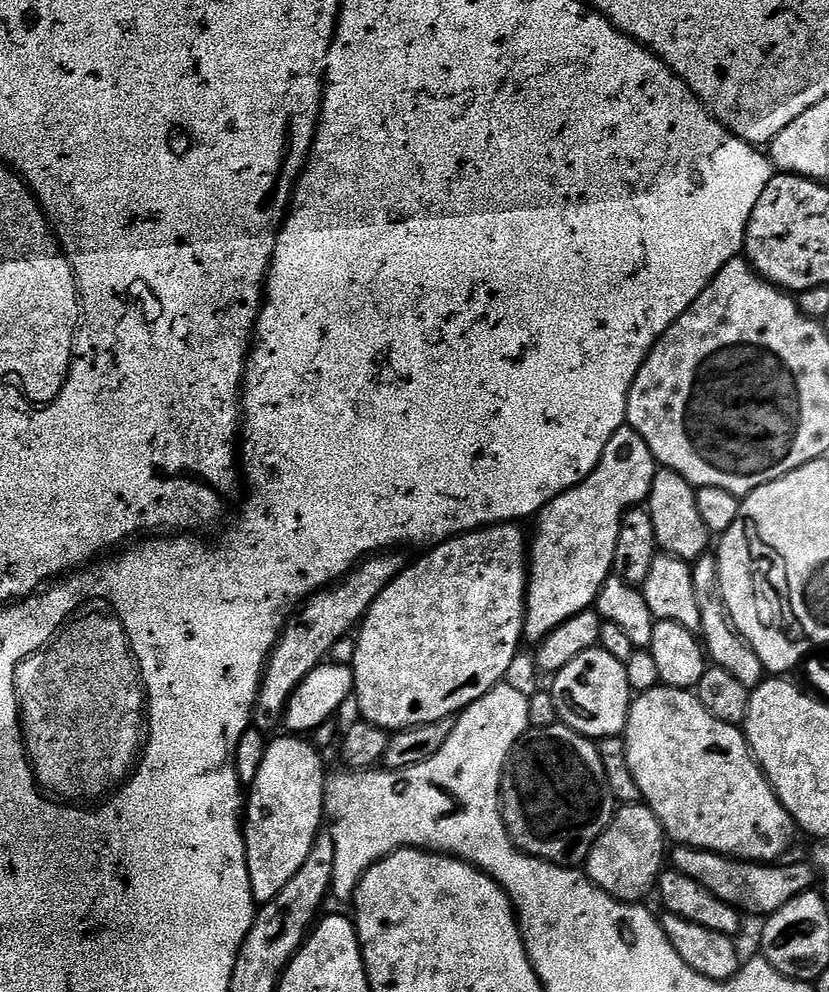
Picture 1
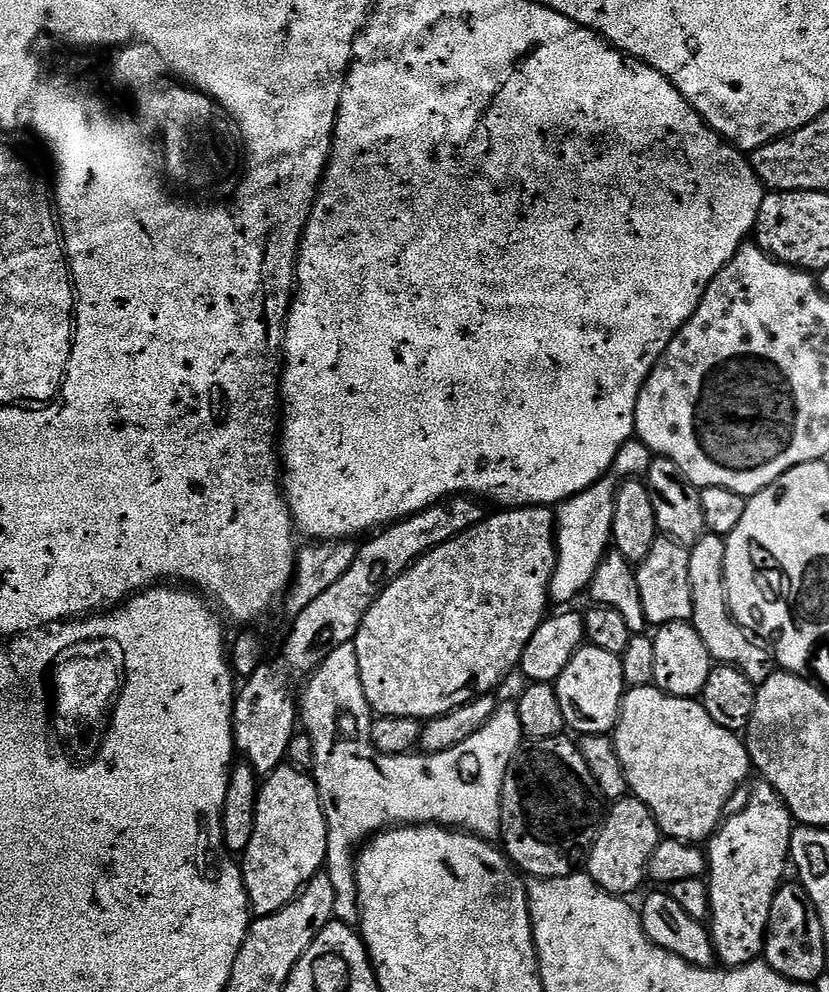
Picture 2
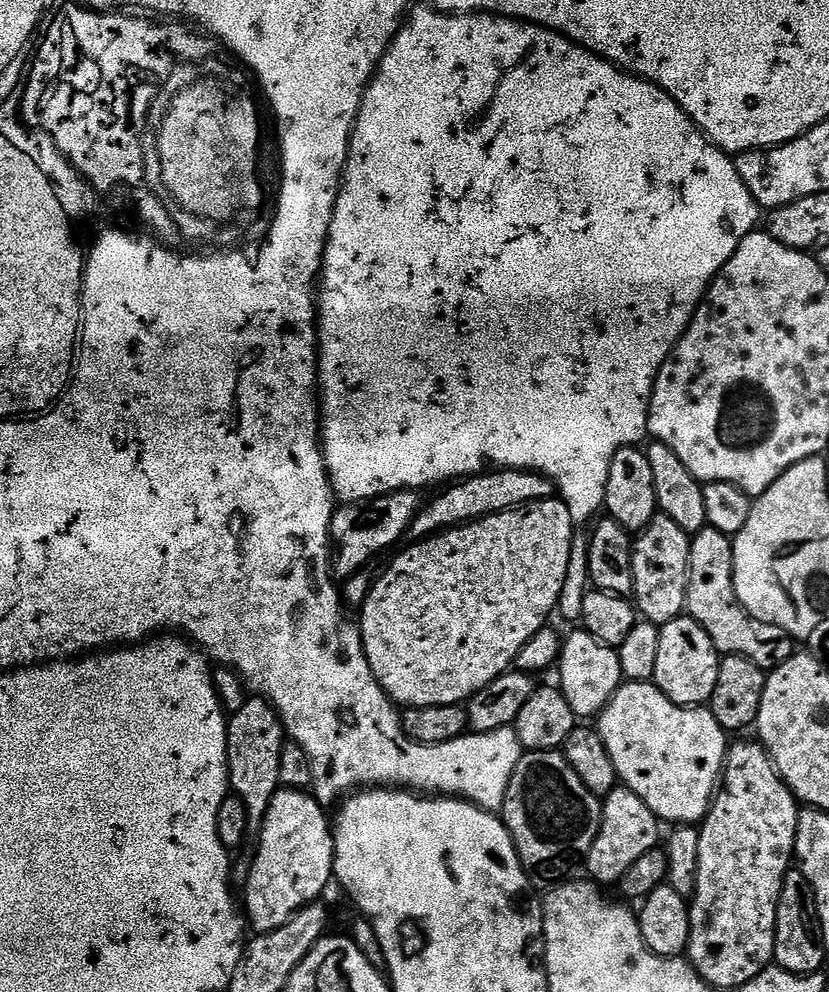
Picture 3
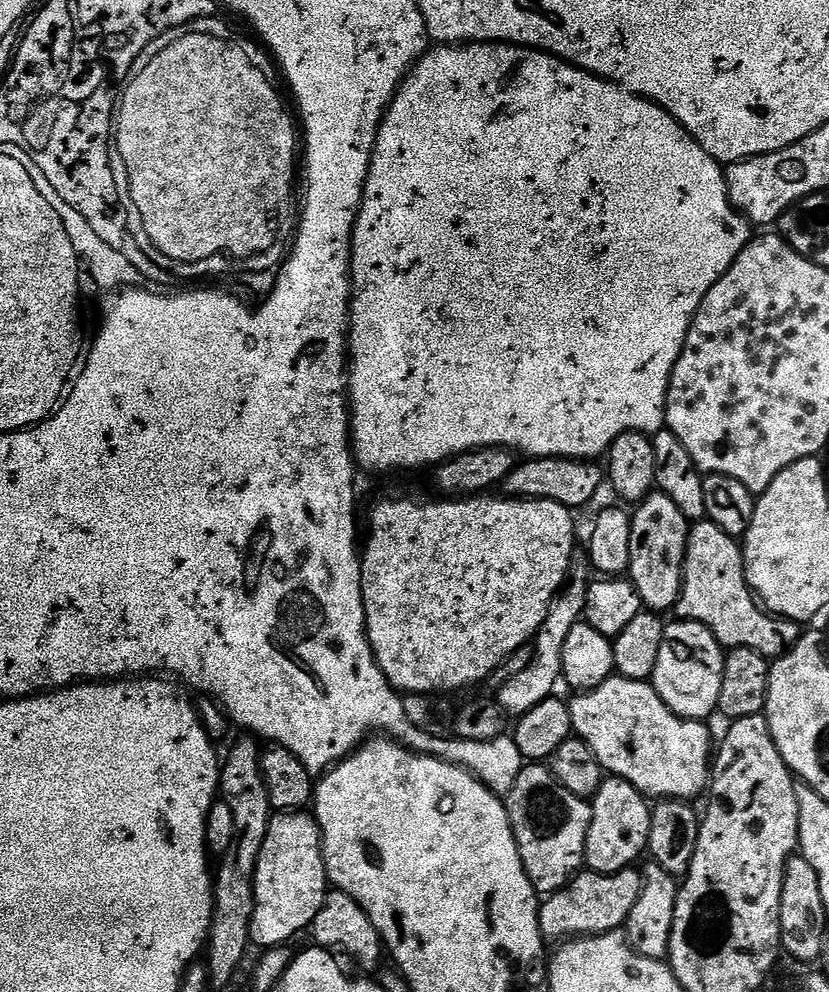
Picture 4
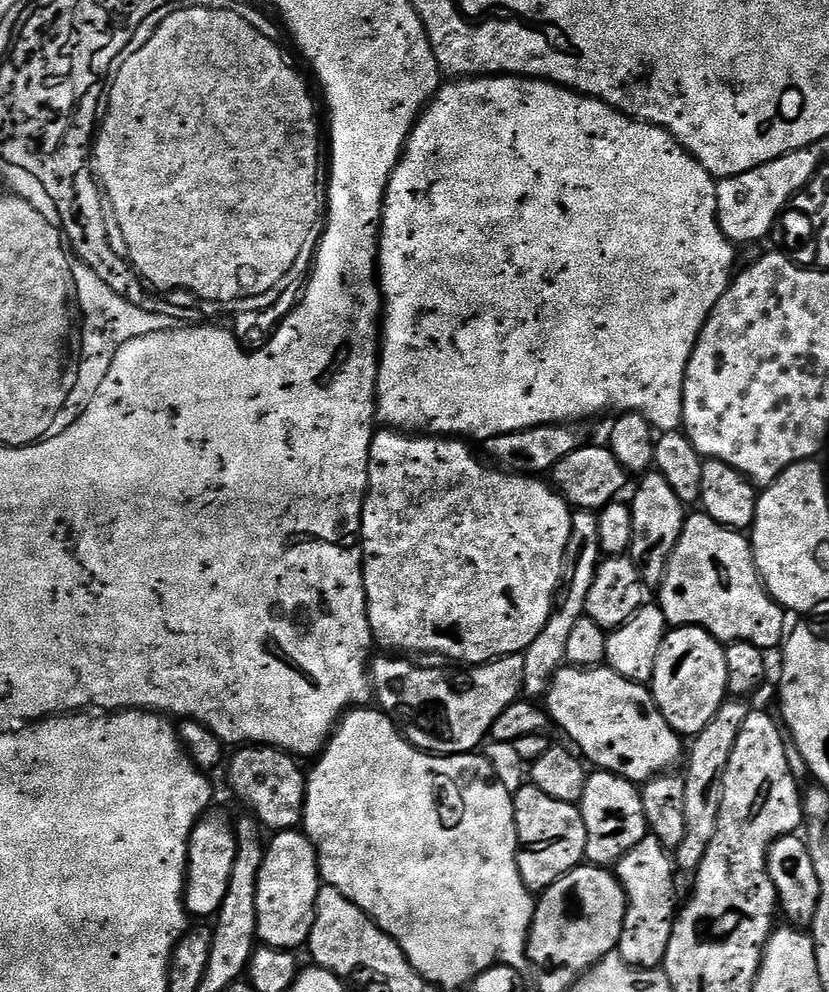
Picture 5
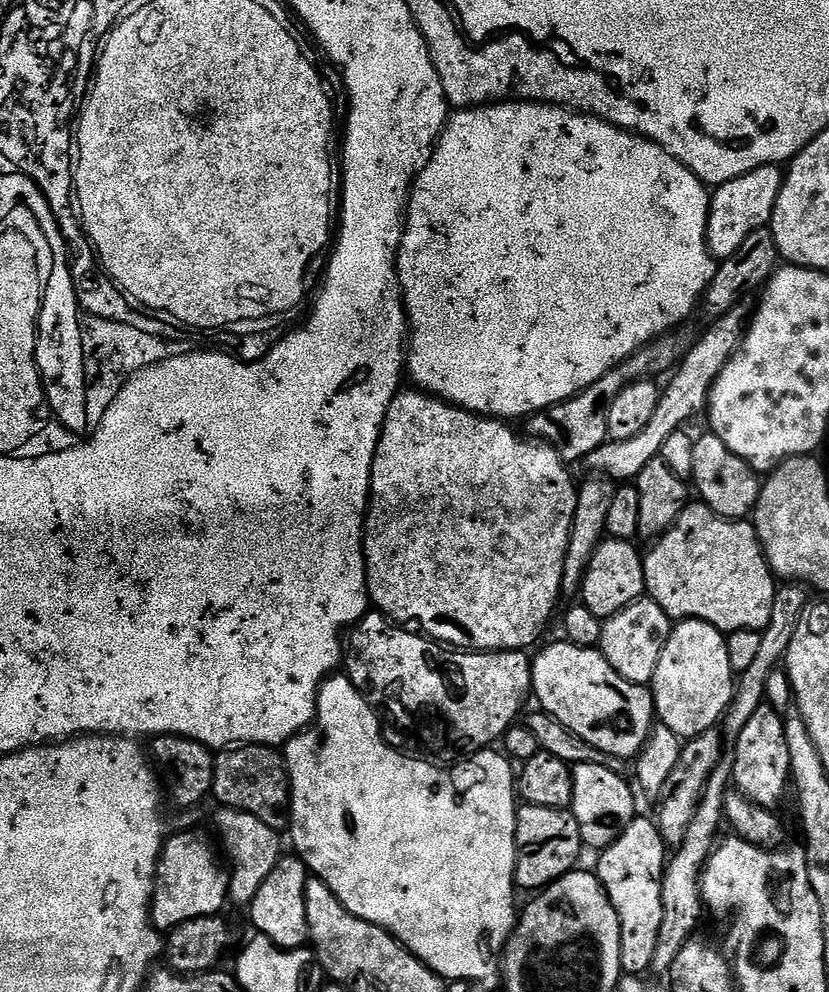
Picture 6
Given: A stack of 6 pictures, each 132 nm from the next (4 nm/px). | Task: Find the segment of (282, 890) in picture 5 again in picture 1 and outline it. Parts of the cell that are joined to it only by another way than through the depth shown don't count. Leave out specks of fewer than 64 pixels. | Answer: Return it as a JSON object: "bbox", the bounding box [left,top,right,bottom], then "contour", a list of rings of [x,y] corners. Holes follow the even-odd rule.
{"bbox":[242,735,326,906],"contour":[[[281,735],[277,740],[270,741],[260,756],[260,765],[252,776],[252,796],[250,792],[246,800],[246,815],[242,820],[252,897],[260,906],[278,898],[282,886],[286,886],[286,882],[290,882],[290,878],[298,874],[306,854],[310,854],[310,846],[314,846],[314,838],[322,831],[322,825],[326,820],[324,815],[326,771],[324,772],[324,760],[320,757],[323,756],[321,749],[315,748],[311,739],[303,735]]]}

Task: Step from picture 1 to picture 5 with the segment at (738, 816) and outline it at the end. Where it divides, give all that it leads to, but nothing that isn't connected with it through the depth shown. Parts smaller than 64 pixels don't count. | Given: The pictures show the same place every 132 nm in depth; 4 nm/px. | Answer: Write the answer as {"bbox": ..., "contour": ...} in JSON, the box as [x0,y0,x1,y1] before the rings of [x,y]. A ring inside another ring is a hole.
{"bbox":[546,666,682,782],"contour":[[[565,666],[556,673],[552,685],[546,693],[546,711],[551,723],[556,724],[573,740],[571,743],[578,749],[579,755],[589,765],[597,769],[612,772],[633,782],[643,782],[651,776],[659,776],[661,772],[669,771],[676,759],[681,759],[680,743],[682,737],[666,722],[666,718],[660,713],[656,700],[651,691],[645,685],[635,684],[622,674],[618,674],[607,666],[595,668],[578,668]]]}

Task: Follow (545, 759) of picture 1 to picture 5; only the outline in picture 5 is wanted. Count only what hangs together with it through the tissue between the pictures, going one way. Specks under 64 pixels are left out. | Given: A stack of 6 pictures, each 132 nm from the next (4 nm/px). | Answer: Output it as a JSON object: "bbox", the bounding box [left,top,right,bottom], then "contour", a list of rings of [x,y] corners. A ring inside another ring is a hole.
{"bbox":[513,782,586,894],"contour":[[[530,782],[513,795],[516,823],[516,861],[522,882],[529,892],[539,894],[570,870],[581,867],[586,857],[586,822],[582,822],[577,805],[558,802],[550,794],[542,794]]]}

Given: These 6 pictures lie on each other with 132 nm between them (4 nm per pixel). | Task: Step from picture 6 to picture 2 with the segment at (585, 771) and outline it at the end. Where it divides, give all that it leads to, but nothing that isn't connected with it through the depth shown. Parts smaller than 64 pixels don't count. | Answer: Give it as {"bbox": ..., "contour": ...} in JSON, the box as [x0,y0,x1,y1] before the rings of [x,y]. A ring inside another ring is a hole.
{"bbox":[586,798,662,897],"contour":[[[635,798],[617,800],[607,809],[604,823],[597,831],[596,841],[593,842],[592,850],[588,853],[586,861],[587,875],[591,876],[592,880],[602,891],[608,892],[612,896],[631,897],[631,892],[638,891],[640,883],[645,883],[648,875],[650,854],[654,854],[654,850],[659,846],[661,839],[662,833],[656,825],[655,818],[652,817],[652,811],[641,800]]]}

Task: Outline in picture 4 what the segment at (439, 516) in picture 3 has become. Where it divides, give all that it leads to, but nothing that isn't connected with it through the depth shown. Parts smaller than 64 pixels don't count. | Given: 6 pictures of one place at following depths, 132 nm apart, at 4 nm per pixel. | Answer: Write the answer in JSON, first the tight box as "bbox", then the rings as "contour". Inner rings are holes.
{"bbox":[502,456,605,510],"contour":[[[537,456],[528,458],[523,462],[517,463],[514,471],[504,479],[502,490],[505,490],[503,493],[510,498],[518,500],[549,500],[550,502],[558,502],[566,509],[577,510],[576,508],[586,507],[599,494],[600,483],[602,485],[605,483],[605,469],[601,465],[599,468],[596,464],[599,463],[592,460],[572,460],[569,456]]]}

